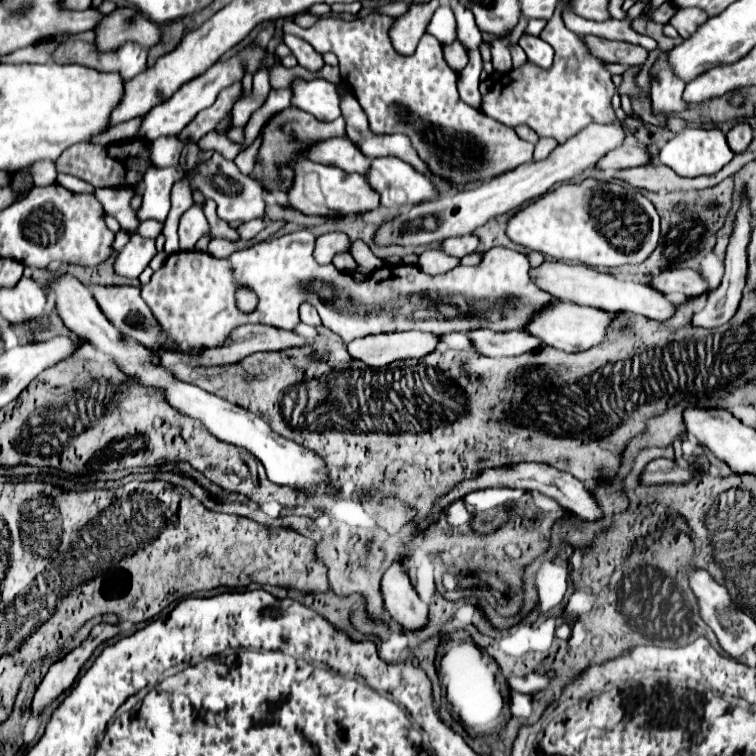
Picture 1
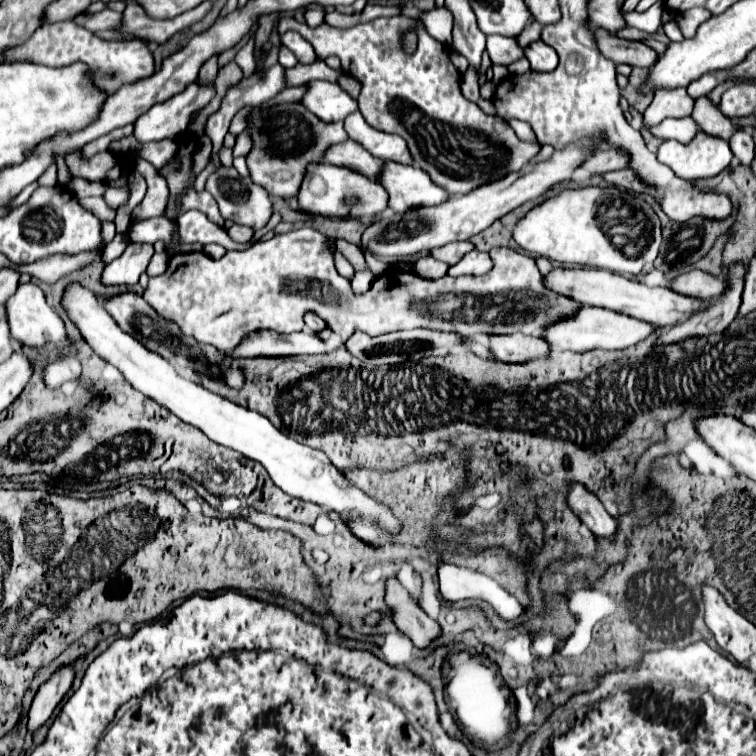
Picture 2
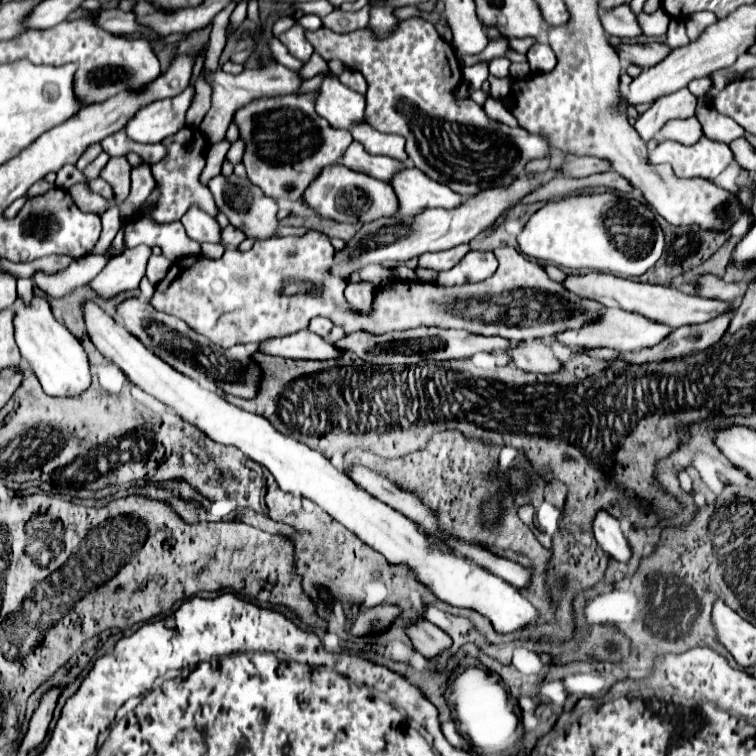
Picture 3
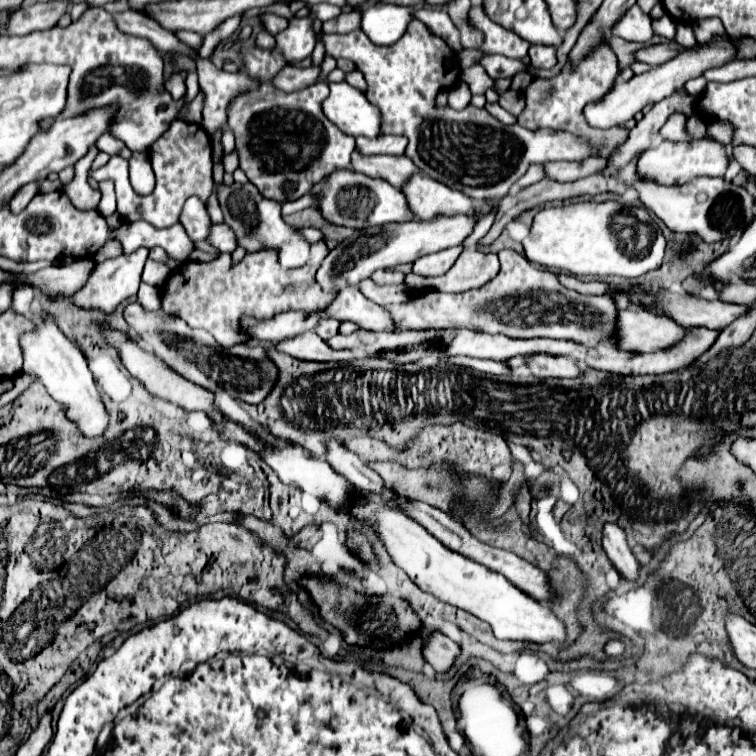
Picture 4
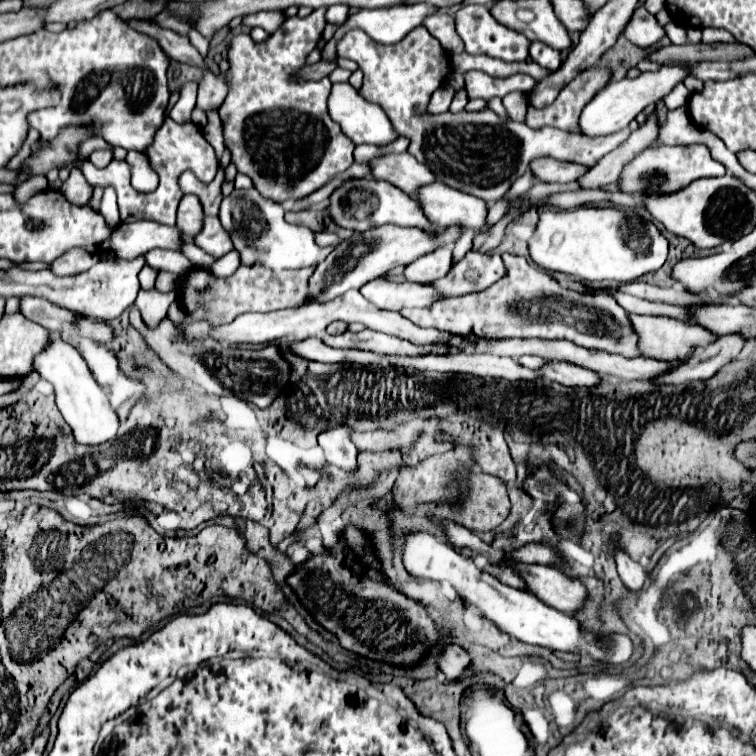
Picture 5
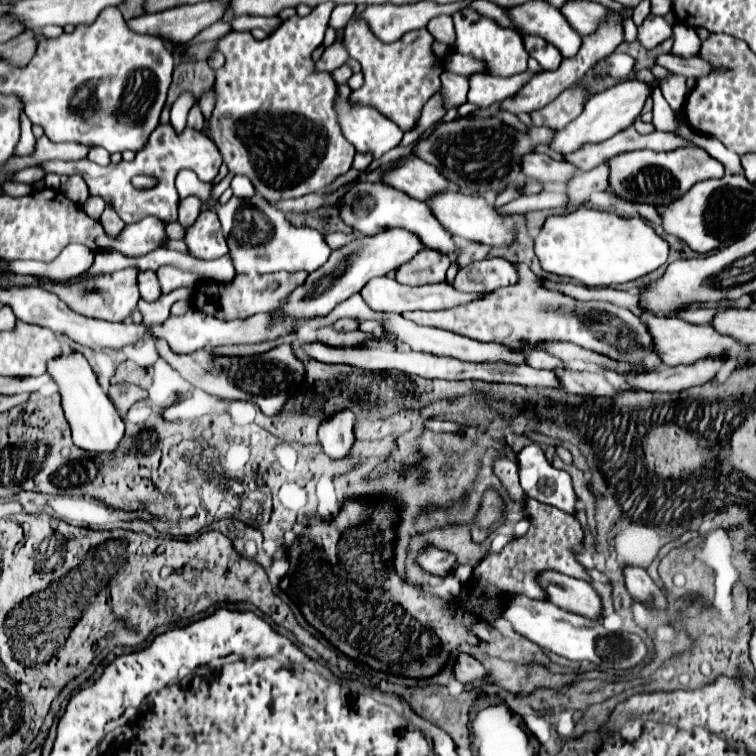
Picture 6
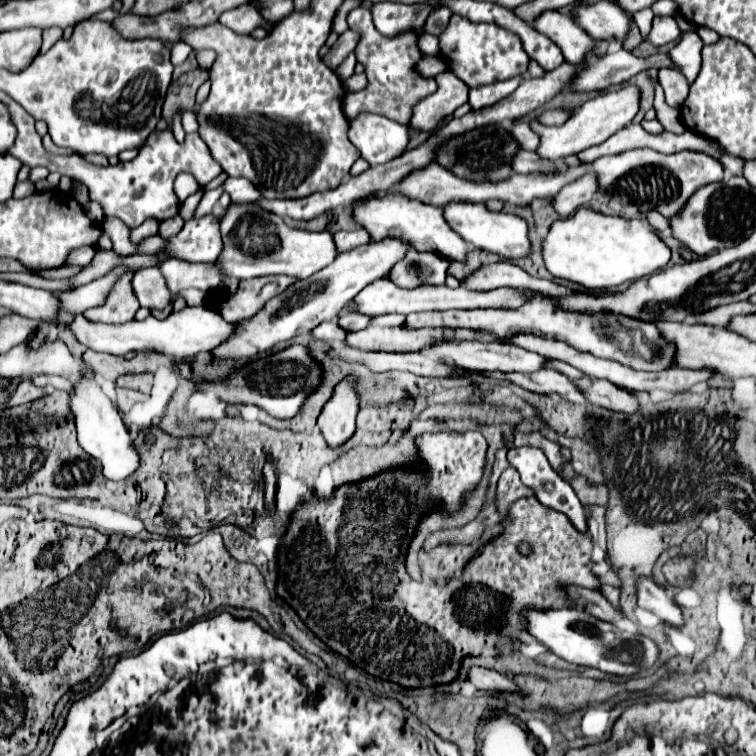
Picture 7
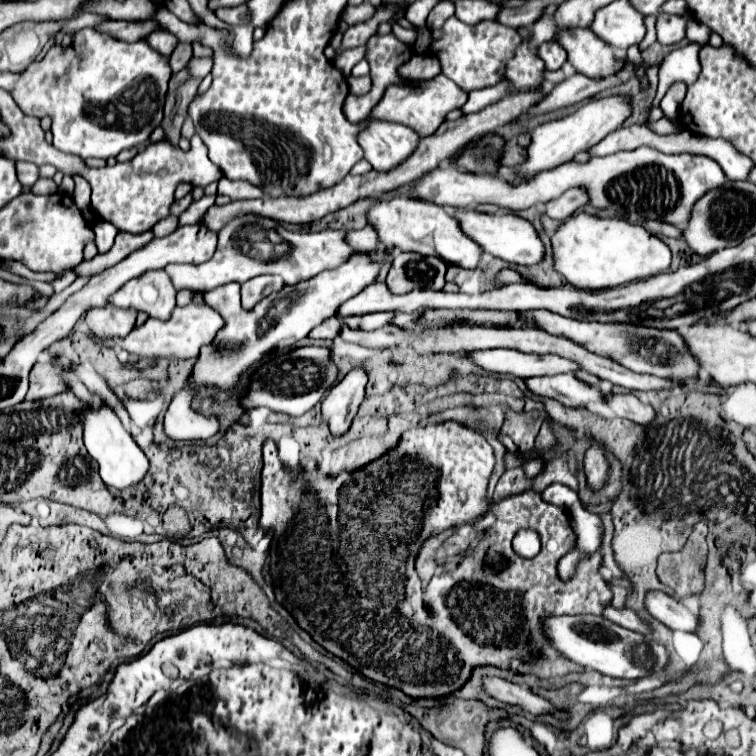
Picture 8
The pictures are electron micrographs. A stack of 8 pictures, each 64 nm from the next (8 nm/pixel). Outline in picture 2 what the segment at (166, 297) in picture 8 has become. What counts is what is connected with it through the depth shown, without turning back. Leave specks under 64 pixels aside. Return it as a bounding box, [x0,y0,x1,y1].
[148,252,168,276]

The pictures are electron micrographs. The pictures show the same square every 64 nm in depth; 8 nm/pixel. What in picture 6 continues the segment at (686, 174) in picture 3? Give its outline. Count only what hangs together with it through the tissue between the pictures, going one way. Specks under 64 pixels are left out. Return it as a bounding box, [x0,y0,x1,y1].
[608,146,724,206]

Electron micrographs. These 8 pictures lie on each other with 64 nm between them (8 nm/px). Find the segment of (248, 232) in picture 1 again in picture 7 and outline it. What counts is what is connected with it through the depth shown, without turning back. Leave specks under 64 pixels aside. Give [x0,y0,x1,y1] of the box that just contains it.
[164,214,224,262]

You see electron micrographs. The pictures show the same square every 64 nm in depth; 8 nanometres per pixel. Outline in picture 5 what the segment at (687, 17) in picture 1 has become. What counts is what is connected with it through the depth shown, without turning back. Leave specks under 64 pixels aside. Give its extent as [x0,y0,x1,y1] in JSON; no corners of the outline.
[702,28,736,42]

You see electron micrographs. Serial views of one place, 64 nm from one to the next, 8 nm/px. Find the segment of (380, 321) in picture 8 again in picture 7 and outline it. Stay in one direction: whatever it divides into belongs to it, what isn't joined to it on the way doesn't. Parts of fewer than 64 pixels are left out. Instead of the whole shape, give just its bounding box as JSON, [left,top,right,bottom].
[338,314,370,332]

